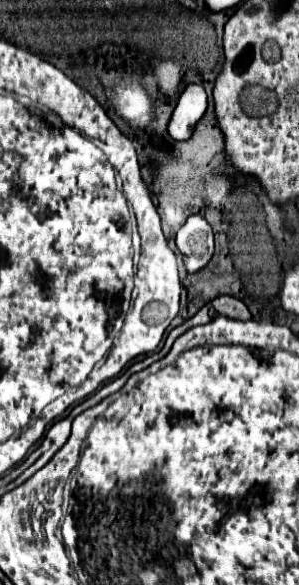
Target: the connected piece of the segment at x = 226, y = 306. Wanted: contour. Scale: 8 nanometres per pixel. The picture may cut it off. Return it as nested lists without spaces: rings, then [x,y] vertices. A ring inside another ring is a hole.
[[[221,295],[221,297],[213,299],[211,303],[213,303],[213,307],[215,307],[217,313],[223,313],[223,315],[227,315],[227,317],[231,317],[231,319],[239,319],[239,321],[251,319],[249,309],[247,309],[245,303],[243,303],[241,299],[237,299],[237,297]]]

